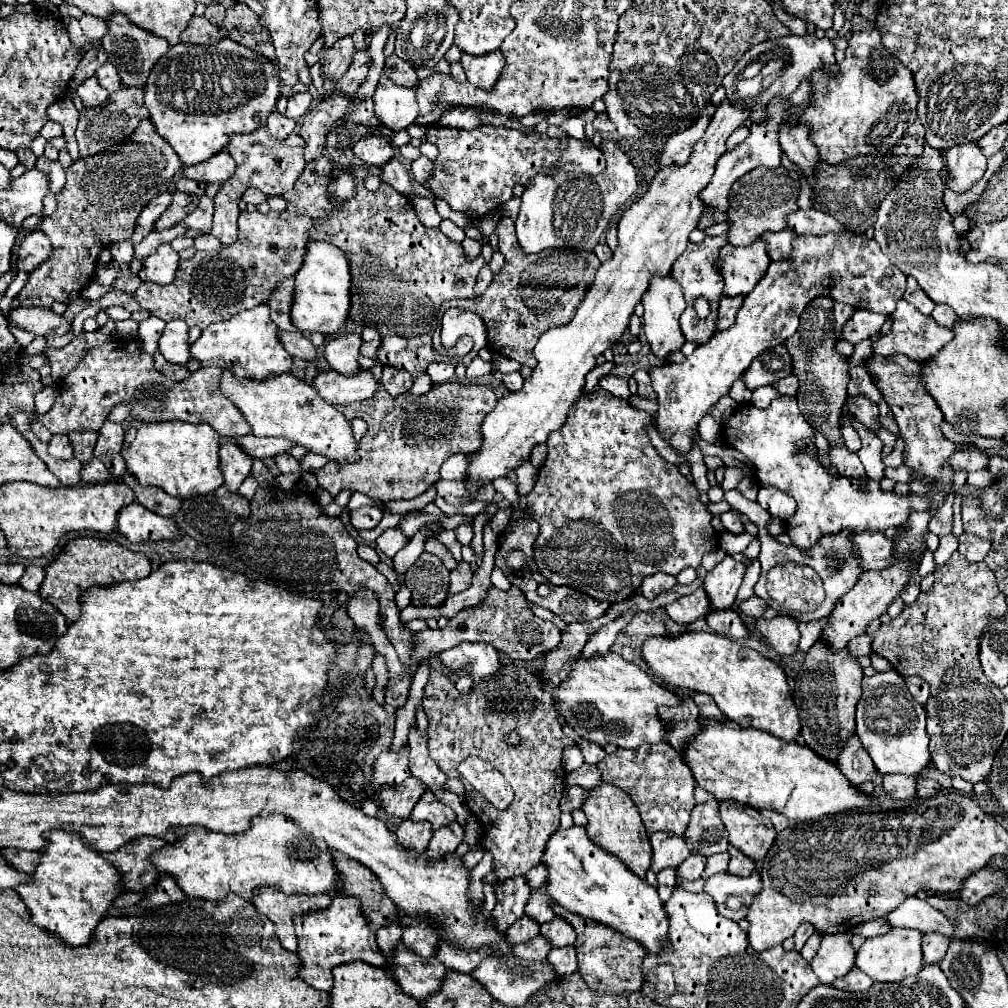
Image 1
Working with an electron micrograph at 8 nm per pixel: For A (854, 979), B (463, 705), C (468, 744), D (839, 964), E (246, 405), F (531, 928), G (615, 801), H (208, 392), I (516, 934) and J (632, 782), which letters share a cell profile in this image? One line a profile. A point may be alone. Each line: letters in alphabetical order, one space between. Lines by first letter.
A
B C
D
E
F I
G
H
J

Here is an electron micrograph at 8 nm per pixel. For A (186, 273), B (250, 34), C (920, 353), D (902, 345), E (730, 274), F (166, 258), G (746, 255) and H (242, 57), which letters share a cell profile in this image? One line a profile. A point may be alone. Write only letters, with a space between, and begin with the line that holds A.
A
B
C D
E G
F
H

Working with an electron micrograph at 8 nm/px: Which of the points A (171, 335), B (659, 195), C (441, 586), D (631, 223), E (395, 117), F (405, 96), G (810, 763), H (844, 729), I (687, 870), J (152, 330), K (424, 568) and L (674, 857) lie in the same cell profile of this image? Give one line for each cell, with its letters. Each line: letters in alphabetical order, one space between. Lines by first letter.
A
B D
C K
E F
G
H
I
J
L

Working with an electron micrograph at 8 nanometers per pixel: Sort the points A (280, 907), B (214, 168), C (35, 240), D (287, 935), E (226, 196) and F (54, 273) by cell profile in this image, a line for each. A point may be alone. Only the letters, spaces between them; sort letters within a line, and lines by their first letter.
A D
B
C
E
F

